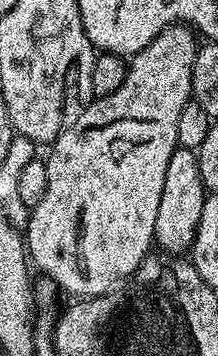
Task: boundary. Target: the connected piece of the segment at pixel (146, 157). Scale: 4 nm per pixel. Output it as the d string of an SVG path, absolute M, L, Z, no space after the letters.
M171 24L160 34L156 34L156 38L152 38L152 42L148 42L148 46L144 46L144 50L129 57L126 77L120 90L91 100L89 106L78 115L76 122L69 124L59 134L57 140L53 141L52 147L49 149L49 151L51 150L50 156L45 157L46 169L48 170L48 190L44 190L44 198L40 198L38 205L30 209L30 218L24 229L24 243L33 267L37 271L39 268L43 272L42 276L57 285L63 293L64 291L71 292L71 297L89 298L104 294L114 285L128 279L140 266L140 262L151 255L152 245L155 243L156 210L160 210L160 194L164 190L164 174L168 171L168 158L172 158L172 154L179 147L176 126L180 122L180 110L184 110L186 103L192 99L190 95L192 66L200 47L199 41L194 41L193 35L195 36L195 33L185 24Z

